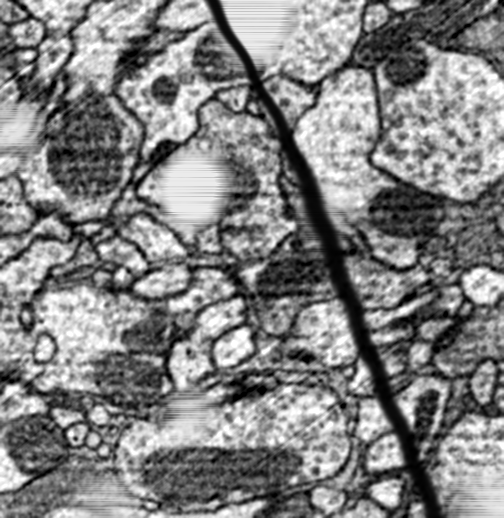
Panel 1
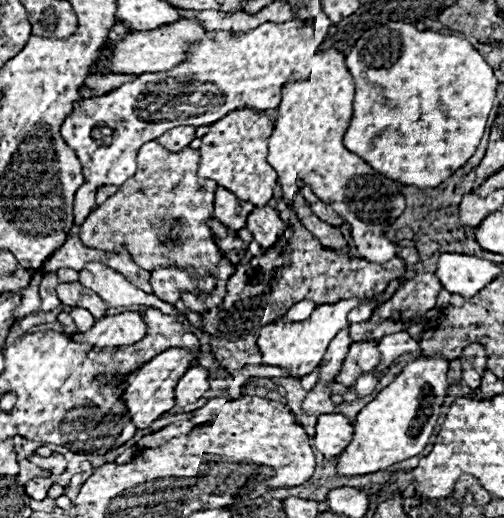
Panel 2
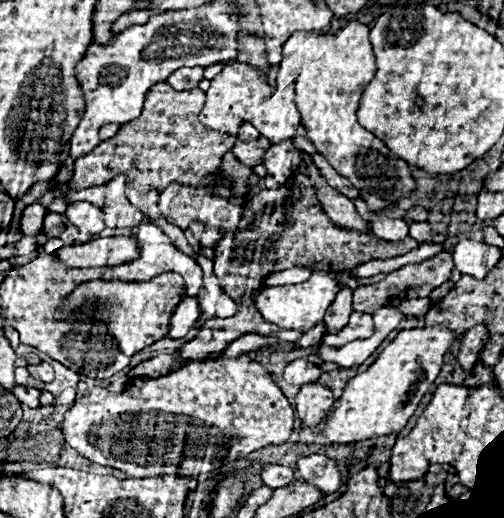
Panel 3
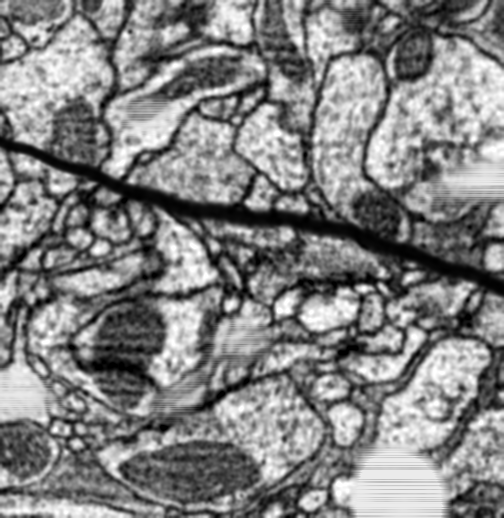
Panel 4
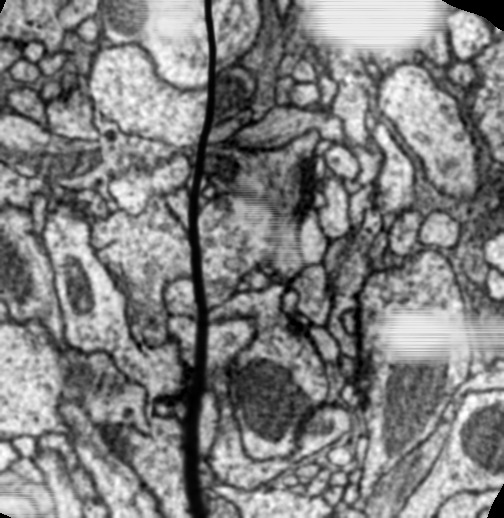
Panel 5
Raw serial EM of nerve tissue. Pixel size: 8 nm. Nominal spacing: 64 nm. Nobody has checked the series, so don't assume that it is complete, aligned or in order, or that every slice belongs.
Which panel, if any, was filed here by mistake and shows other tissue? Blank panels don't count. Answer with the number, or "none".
none

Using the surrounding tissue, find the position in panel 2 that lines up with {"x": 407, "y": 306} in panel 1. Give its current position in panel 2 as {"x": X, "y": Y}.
{"x": 389, "y": 298}

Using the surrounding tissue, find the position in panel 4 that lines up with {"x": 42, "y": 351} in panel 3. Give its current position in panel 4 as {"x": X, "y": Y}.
{"x": 74, "y": 385}

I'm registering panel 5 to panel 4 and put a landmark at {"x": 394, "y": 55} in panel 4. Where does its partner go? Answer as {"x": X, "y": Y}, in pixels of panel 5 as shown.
{"x": 117, "y": 34}

